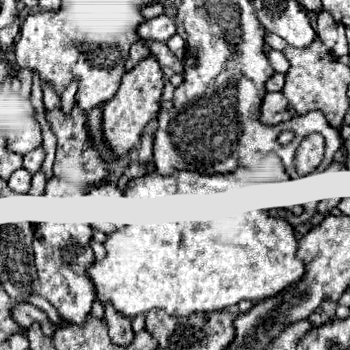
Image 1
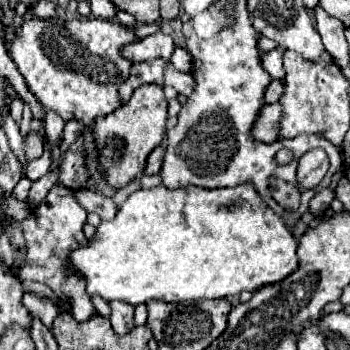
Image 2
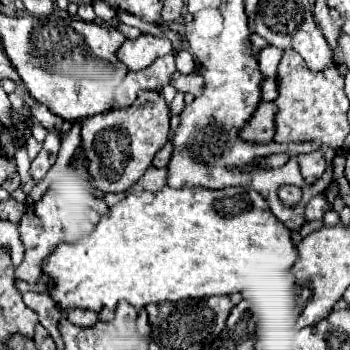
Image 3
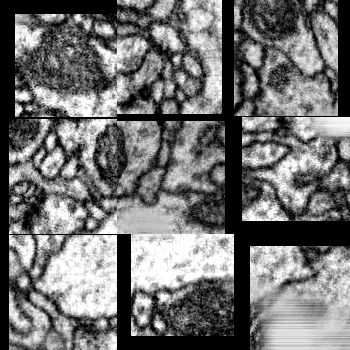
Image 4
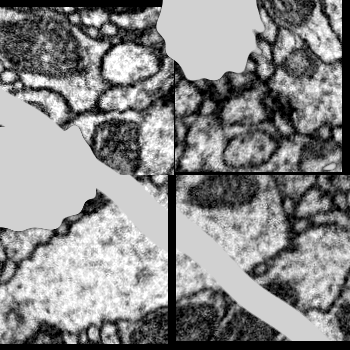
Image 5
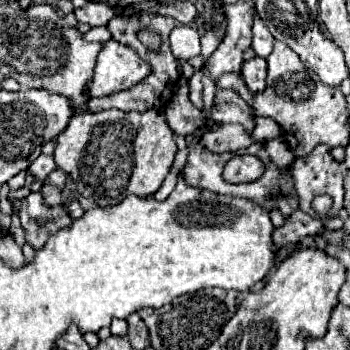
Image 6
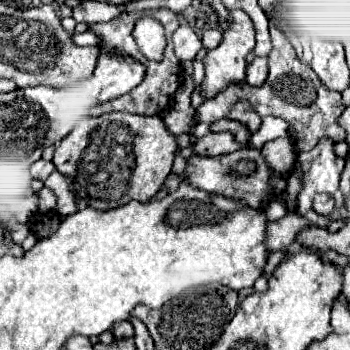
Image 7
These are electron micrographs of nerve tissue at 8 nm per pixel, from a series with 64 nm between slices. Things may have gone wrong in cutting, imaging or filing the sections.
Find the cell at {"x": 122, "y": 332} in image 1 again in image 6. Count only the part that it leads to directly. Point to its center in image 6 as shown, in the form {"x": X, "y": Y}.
{"x": 139, "y": 334}

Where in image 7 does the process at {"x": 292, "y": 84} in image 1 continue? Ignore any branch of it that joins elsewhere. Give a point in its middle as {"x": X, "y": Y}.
{"x": 294, "y": 92}

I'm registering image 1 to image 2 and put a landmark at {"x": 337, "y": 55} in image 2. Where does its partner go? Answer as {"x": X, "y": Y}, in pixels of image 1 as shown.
{"x": 336, "y": 50}

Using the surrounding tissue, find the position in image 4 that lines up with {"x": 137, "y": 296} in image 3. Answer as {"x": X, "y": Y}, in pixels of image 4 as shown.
{"x": 151, "y": 282}

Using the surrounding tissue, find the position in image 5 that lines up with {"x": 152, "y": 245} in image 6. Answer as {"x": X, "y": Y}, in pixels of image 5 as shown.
{"x": 131, "y": 255}

